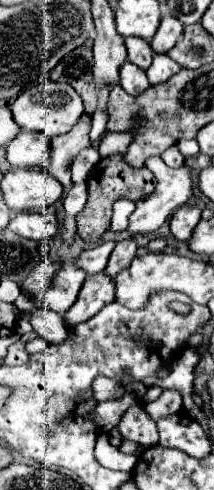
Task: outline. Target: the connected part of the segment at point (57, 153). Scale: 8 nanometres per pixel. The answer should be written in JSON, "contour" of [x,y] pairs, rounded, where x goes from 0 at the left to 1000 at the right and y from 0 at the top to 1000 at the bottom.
{"contour":[[[393,233],[327,269],[243,282],[243,310],[234,310],[224,351],[308,388],[336,380],[336,367],[327,367],[336,322],[355,322],[374,314],[374,306],[421,298],[421,278],[411,278],[421,273],[421,253],[430,253],[430,237]]]}

